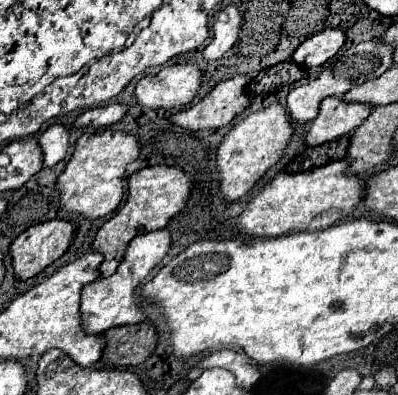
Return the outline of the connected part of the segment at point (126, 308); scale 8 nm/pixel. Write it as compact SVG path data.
M165 228L137 236L135 240L131 240L131 244L127 248L127 256L125 256L123 264L117 268L117 272L109 278L101 278L95 284L83 288L81 316L83 316L85 332L103 334L105 330L115 328L115 326L143 322L147 318L147 314L139 308L139 302L135 298L135 290L151 274L151 270L167 256L169 248L171 248L171 232Z

